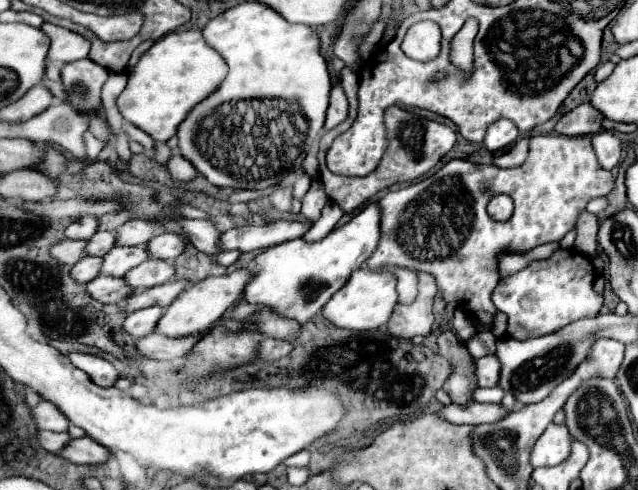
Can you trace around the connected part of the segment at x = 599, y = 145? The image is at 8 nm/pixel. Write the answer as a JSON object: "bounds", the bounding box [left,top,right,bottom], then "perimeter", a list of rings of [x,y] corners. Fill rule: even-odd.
{"bounds":[591,129,621,171],"perimeter":[[[603,129],[595,135],[591,135],[591,145],[593,145],[593,151],[603,169],[611,171],[613,167],[617,167],[619,157],[621,157],[621,141],[613,131]]]}

